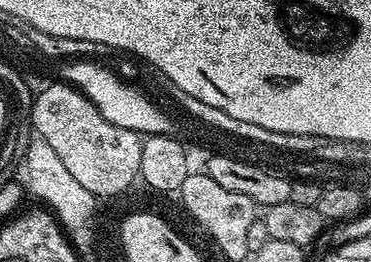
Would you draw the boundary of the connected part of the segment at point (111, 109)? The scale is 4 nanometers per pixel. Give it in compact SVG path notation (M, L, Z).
M75 59L64 62L58 78L70 83L77 90L87 96L100 113L123 129L131 129L141 136L170 134L174 129L172 121L166 113L161 111L145 94L117 77L107 68L89 61L91 59Z

